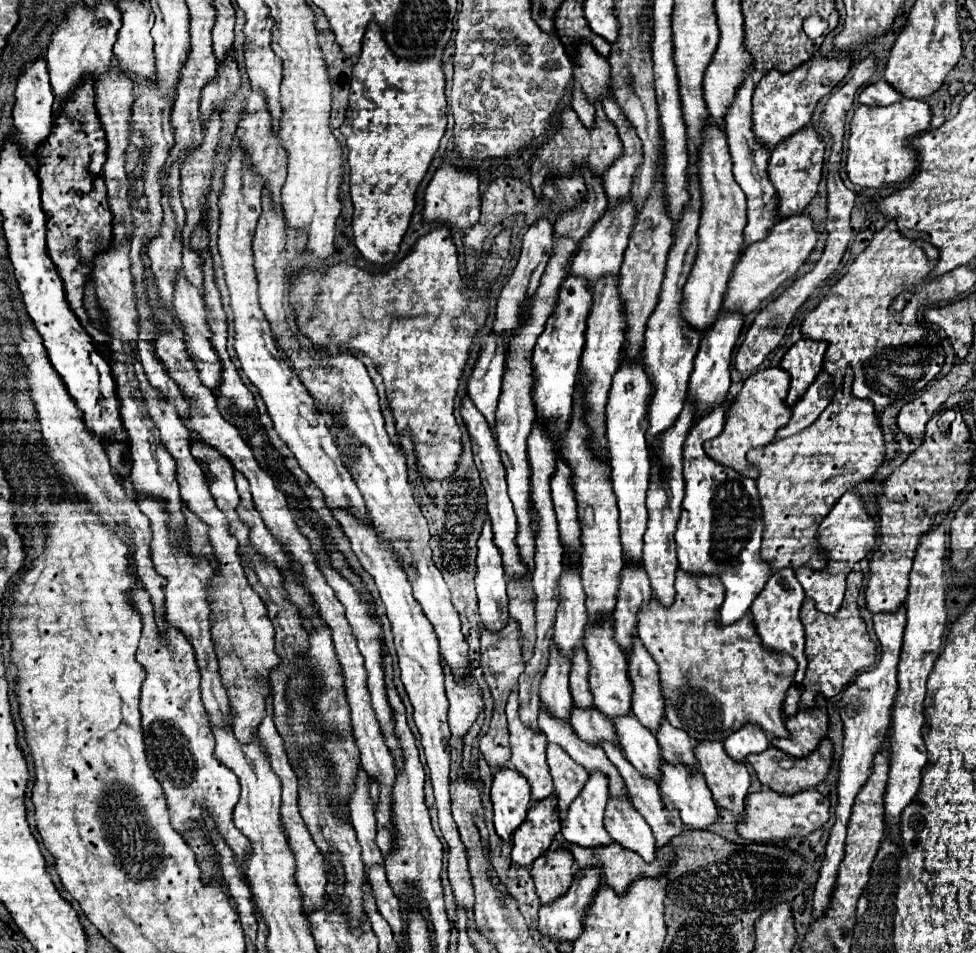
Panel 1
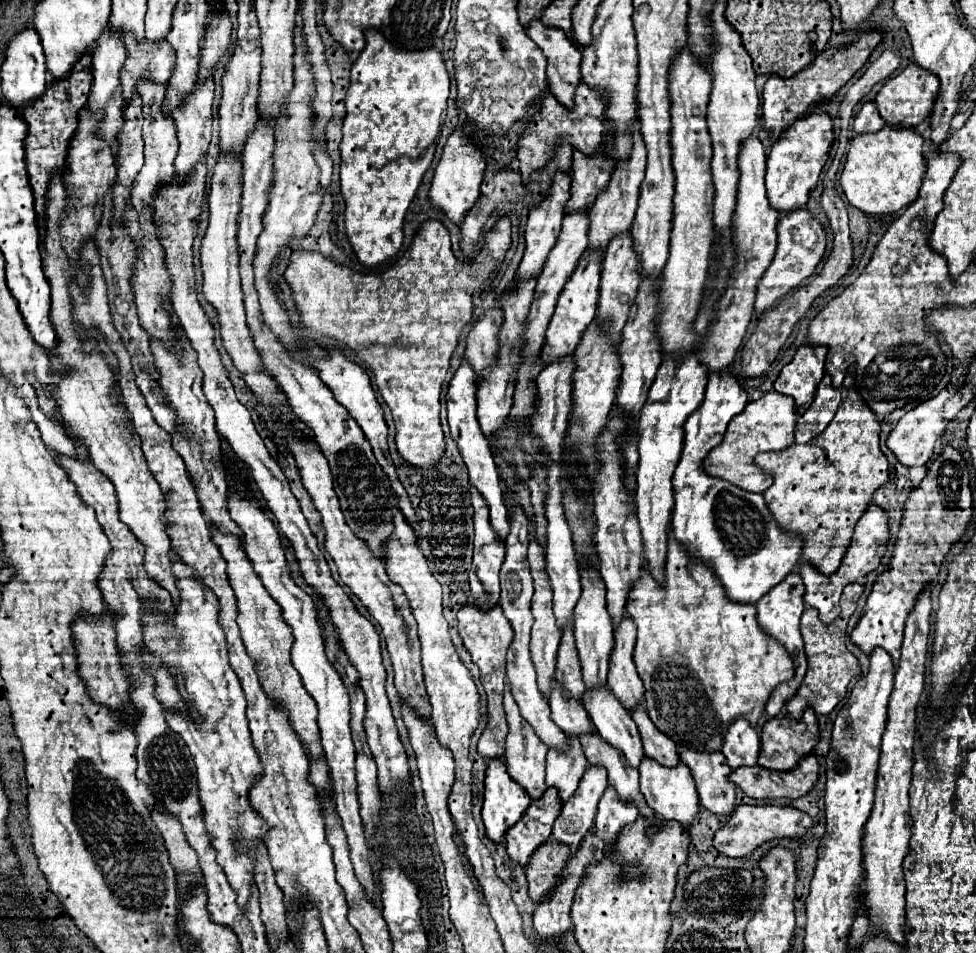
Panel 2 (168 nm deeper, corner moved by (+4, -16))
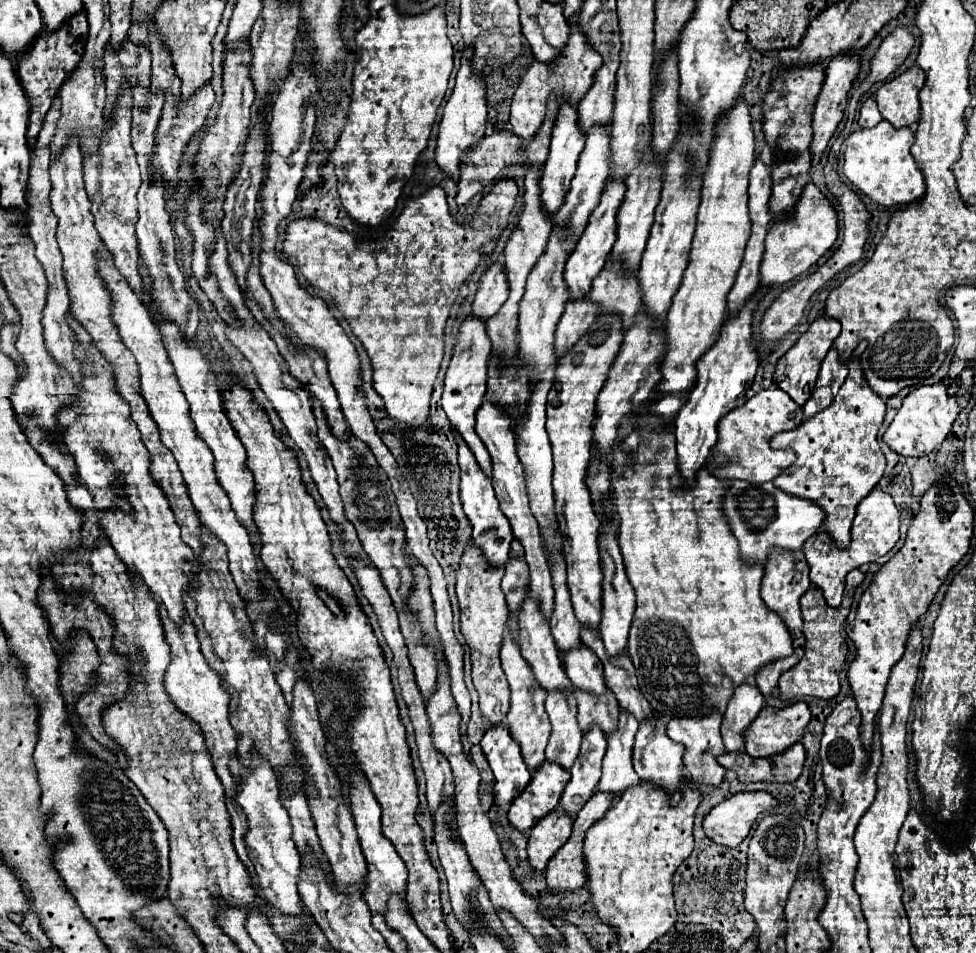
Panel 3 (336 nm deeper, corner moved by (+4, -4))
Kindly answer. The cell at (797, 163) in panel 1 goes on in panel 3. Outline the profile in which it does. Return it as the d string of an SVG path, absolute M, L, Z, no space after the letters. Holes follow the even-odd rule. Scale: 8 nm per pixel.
M851 52L851 56L835 56L837 60L829 60L827 70L825 70L825 82L821 88L821 94L815 102L815 112L813 112L813 142L811 142L811 154L813 154L813 166L819 164L819 158L823 150L827 148L827 142L837 130L837 124L843 118L843 110L847 106L847 96L853 86L853 82L859 76L861 70L861 56L859 52Z

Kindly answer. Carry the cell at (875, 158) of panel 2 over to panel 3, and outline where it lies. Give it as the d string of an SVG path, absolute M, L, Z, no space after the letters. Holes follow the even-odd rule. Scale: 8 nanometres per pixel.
M887 120L879 122L873 128L857 130L847 138L843 154L845 156L843 172L861 192L865 192L873 202L881 206L891 208L919 200L921 196L925 196L925 178L909 152L913 142L915 138L909 128L897 130Z

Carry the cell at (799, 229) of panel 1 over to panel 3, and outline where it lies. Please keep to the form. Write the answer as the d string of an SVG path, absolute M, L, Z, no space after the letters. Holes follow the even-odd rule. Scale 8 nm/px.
M809 182L795 206L793 216L775 222L767 234L765 254L761 262L761 284L763 286L785 284L797 278L799 274L807 272L835 244L837 234L839 234L837 210L825 198L825 194L813 182Z

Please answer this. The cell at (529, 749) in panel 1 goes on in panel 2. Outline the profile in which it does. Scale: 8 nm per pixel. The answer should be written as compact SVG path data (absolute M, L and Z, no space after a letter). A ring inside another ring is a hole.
M509 688L505 690L503 706L505 706L505 714L507 714L507 724L509 724L507 748L505 748L507 772L519 786L523 786L527 790L531 800L539 800L539 796L543 796L543 792L547 790L547 786L545 786L545 754L547 754L547 746L535 736L535 730L521 718L519 706L515 704L515 698L511 696Z

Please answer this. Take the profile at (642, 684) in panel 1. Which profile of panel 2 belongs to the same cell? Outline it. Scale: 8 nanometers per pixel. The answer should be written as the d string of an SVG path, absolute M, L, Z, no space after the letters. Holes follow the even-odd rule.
M623 618L623 622L615 628L615 650L611 654L609 668L609 688L619 698L619 702L631 712L639 704L643 704L643 680L637 674L633 662L633 646L635 646L637 628L631 618Z

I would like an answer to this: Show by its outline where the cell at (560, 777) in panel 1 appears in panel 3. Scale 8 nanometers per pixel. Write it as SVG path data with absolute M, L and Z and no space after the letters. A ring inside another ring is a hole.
M547 696L545 710L553 724L545 758L561 764L565 770L571 770L583 738L583 730L577 724L575 696Z

